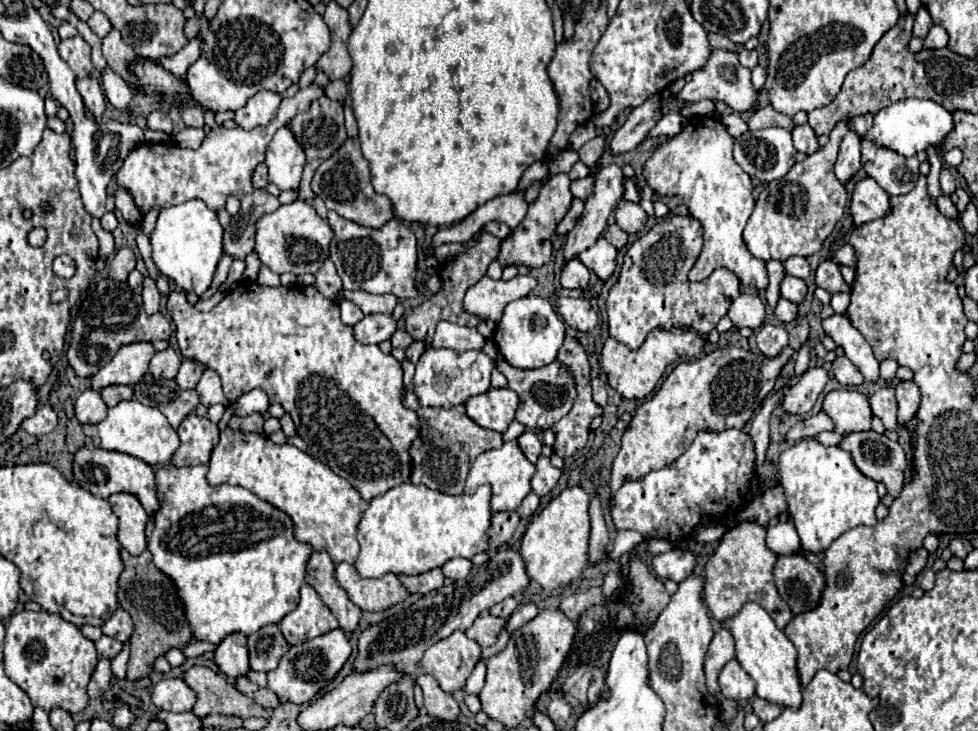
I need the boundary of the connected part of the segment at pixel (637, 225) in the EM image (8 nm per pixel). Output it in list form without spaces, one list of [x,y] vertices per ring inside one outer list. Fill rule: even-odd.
[[[620,200],[616,206],[616,224],[626,232],[626,234],[636,234],[644,228],[646,224],[646,212],[628,200]]]

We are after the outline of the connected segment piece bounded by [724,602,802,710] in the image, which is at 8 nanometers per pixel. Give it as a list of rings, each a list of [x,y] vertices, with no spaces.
[[[748,602],[738,616],[724,622],[724,628],[728,628],[736,640],[736,660],[756,682],[756,696],[778,706],[798,710],[802,702],[800,676],[796,668],[798,652],[794,644],[786,638],[786,634],[774,624],[770,614],[760,604]]]

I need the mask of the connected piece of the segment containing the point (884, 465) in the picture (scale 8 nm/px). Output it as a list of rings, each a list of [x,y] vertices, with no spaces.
[[[868,430],[868,432],[846,434],[840,448],[844,448],[846,452],[852,454],[852,460],[862,474],[866,474],[868,478],[872,478],[876,482],[884,482],[888,488],[888,494],[892,498],[900,496],[900,492],[904,488],[904,474],[908,468],[908,460],[906,460],[904,448],[898,442],[892,442],[886,434],[878,434],[874,430]]]

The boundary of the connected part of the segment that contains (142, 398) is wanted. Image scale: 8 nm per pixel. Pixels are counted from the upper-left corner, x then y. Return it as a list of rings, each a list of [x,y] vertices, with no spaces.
[[[146,374],[134,386],[134,398],[142,404],[158,408],[168,418],[172,428],[178,428],[180,422],[200,404],[196,390],[182,390],[176,380],[156,380],[152,374]]]

